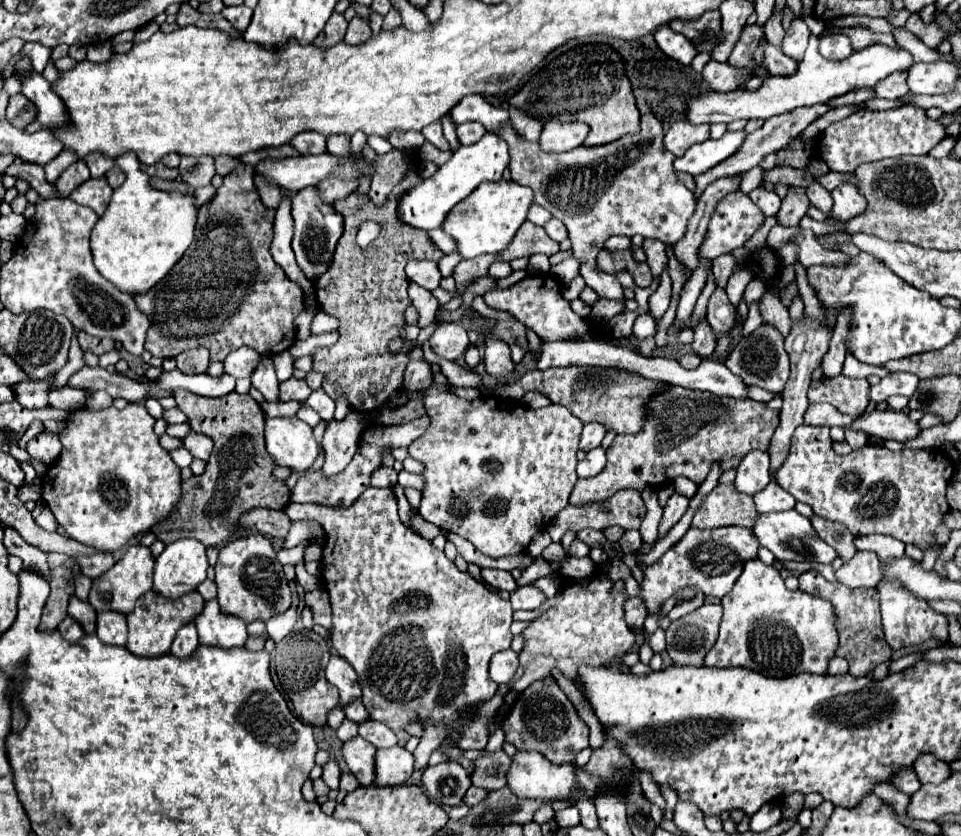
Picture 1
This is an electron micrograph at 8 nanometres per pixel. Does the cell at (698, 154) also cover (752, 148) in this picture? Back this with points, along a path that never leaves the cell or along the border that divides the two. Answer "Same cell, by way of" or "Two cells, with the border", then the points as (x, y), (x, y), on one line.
Two cells, with the border (693, 177), (711, 170), (716, 164), (735, 154), (744, 143), (747, 134)

